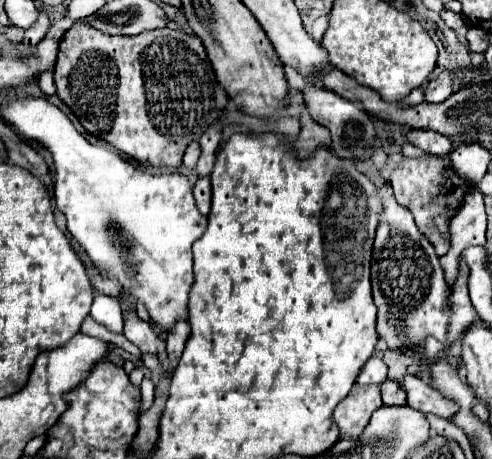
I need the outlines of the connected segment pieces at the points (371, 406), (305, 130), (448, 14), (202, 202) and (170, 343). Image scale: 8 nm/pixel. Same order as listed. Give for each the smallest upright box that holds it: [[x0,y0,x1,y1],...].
[[333,384,381,440],[295,104,331,152],[440,9,471,36],[193,176,211,216],[165,322,191,368]]

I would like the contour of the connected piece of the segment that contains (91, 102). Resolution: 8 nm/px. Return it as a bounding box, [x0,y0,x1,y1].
[55,24,229,170]

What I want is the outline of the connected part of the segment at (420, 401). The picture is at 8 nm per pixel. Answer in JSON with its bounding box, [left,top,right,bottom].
[397,374,457,418]

